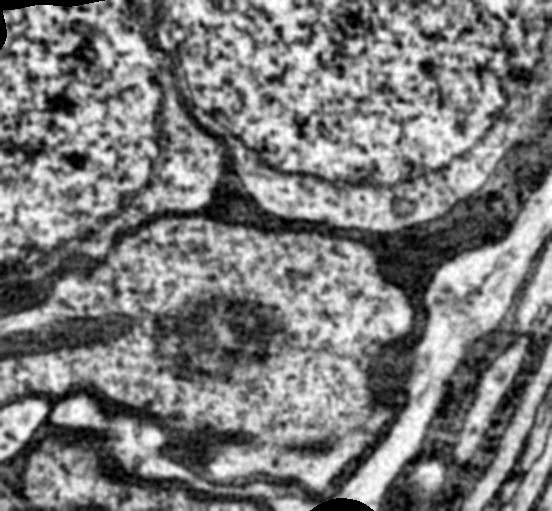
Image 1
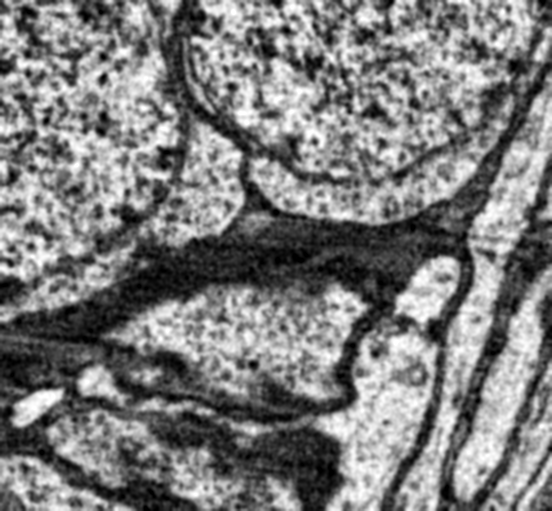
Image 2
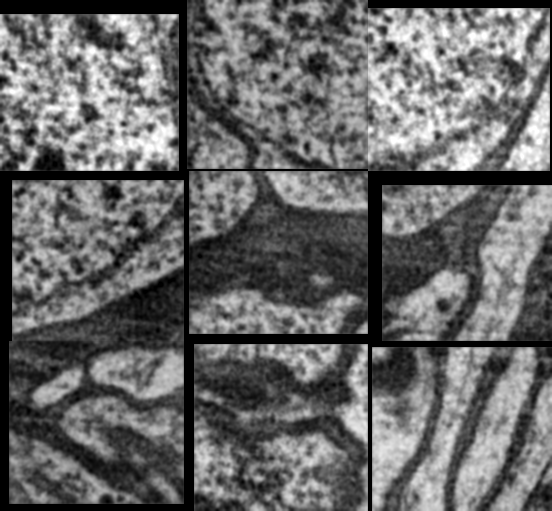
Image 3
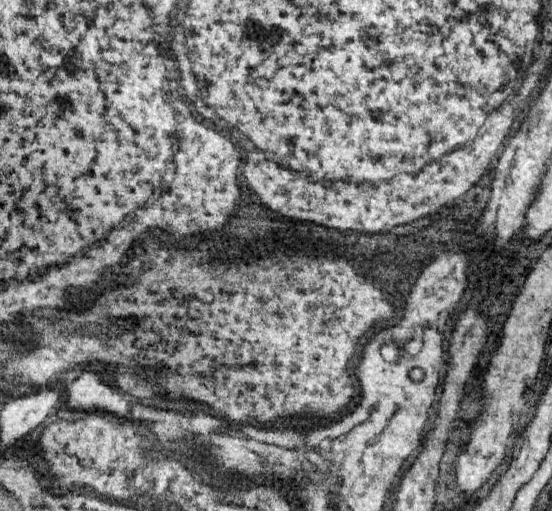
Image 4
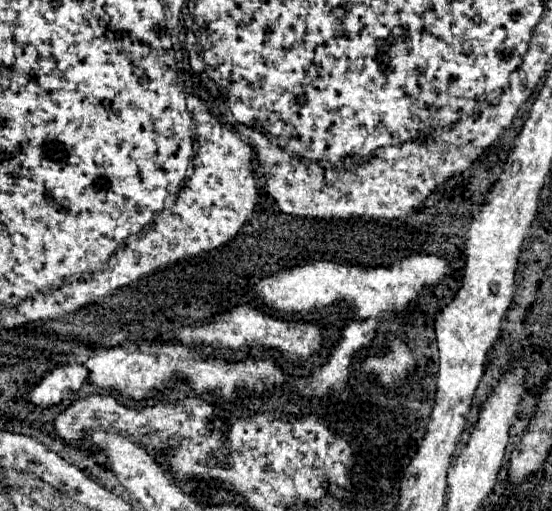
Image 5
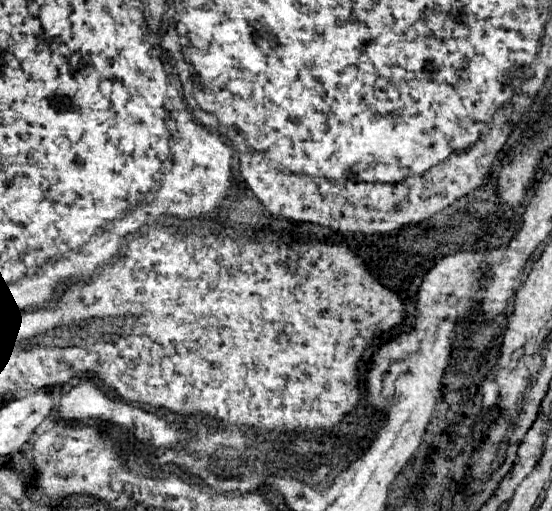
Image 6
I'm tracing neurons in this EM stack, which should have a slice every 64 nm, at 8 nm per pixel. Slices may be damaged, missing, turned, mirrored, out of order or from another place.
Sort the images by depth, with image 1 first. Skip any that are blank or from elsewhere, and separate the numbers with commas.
1, 6, 4, 2, 3, 5

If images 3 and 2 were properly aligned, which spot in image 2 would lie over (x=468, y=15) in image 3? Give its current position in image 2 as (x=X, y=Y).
(x=471, y=7)

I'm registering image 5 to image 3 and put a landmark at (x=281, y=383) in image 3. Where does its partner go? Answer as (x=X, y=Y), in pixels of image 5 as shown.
(x=272, y=380)

